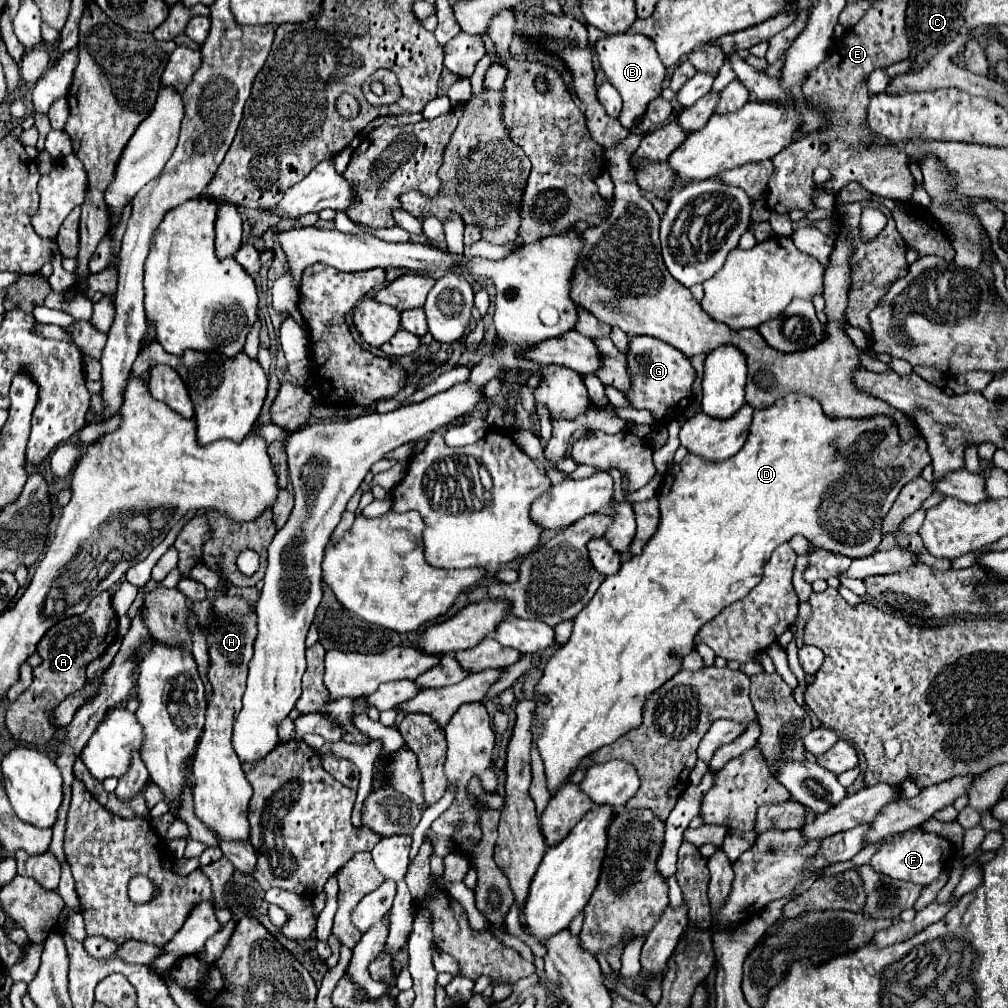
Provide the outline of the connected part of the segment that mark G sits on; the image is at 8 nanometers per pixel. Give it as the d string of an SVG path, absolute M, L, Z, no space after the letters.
M647 335L631 337L627 367L627 373L631 373L631 389L625 393L625 397L631 407L651 411L657 423L667 423L669 419L679 417L689 407L695 369L689 359L675 347Z

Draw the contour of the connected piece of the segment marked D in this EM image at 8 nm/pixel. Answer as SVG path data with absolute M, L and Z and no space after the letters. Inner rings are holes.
M789 393L789 395L781 397L779 401L775 401L775 405L753 411L753 421L749 425L747 441L735 457L721 461L721 463L705 463L703 459L689 453L679 465L673 465L673 469L679 469L679 471L667 471L663 487L659 489L657 499L659 499L661 517L659 517L659 529L655 531L655 537L651 537L651 541L647 541L647 545L643 547L643 553L639 557L629 557L621 565L619 573L605 577L605 581L597 589L595 597L573 619L573 633L571 633L569 643L553 653L553 657L547 661L545 673L537 685L537 693L543 693L549 697L549 703L537 705L535 725L533 725L533 735L537 737L537 747L539 747L541 759L545 763L545 775L547 775L549 789L551 791L557 789L569 777L571 769L575 769L577 763L585 755L601 749L603 745L615 743L621 735L625 735L627 731L641 725L641 711L643 711L645 697L653 689L659 689L663 685L663 681L669 681L681 669L679 657L675 657L673 653L677 653L677 655L691 653L693 637L697 635L697 631L707 621L711 621L715 615L719 615L723 611L723 607L739 601L741 597L745 597L751 591L751 587L755 587L759 583L759 579L763 575L763 565L769 561L775 547L789 541L793 535L801 533L809 543L813 543L815 547L821 547L825 551L831 551L831 553L841 553L851 559L871 555L875 551L875 547L881 543L881 521L887 515L887 511L891 509L891 505L895 503L899 491L903 489L903 485L907 485L909 481L919 477L929 463L931 463L931 455L927 453L925 439L921 435L915 435L911 441L903 441L899 437L899 429L897 429L895 421L891 421L891 417L875 415L875 417L865 417L865 419L831 419L823 413L821 405L815 399L801 395L801 393ZM839 435L845 435L845 447L837 445ZM861 435L871 435L871 453L869 455L859 455L855 451L855 443L859 441Z

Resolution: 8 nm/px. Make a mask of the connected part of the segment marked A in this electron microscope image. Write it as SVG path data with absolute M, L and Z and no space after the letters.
M107 591L99 593L87 607L85 613L77 617L69 617L53 625L45 635L43 641L37 645L37 653L43 663L33 669L33 685L23 691L7 709L5 723L13 739L41 747L47 745L49 739L55 735L55 729L49 725L49 717L53 709L73 691L81 689L87 681L85 669L91 661L101 657L105 649L117 637L117 615L111 607L111 595Z

